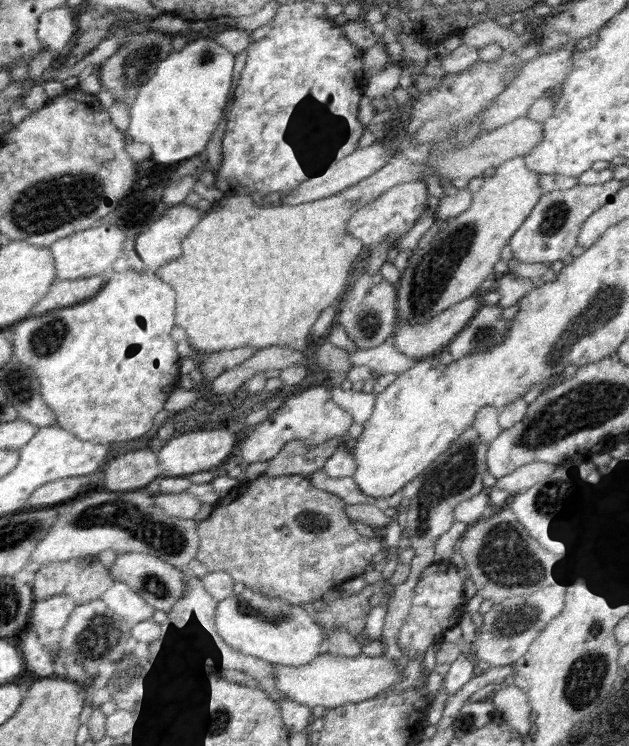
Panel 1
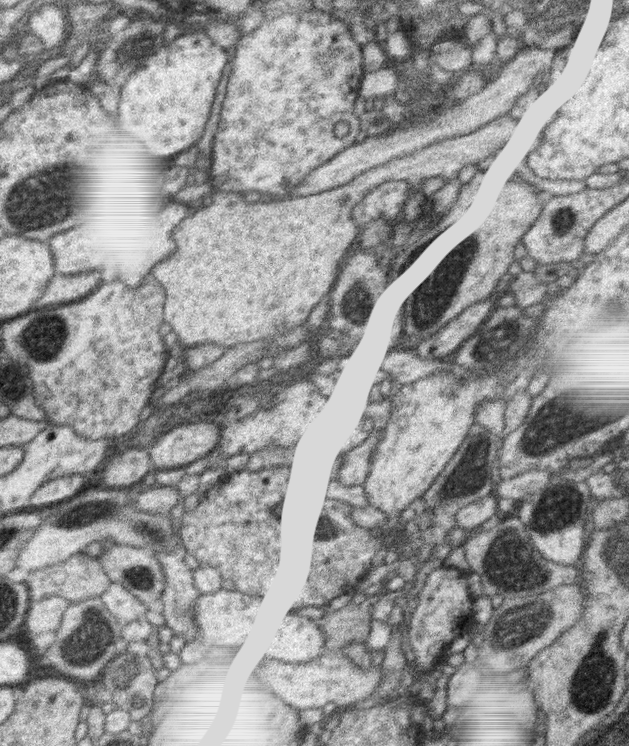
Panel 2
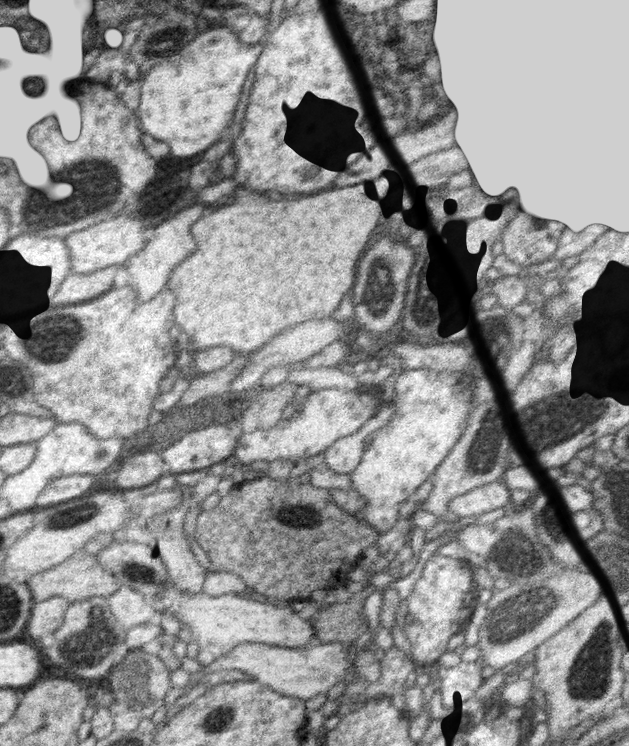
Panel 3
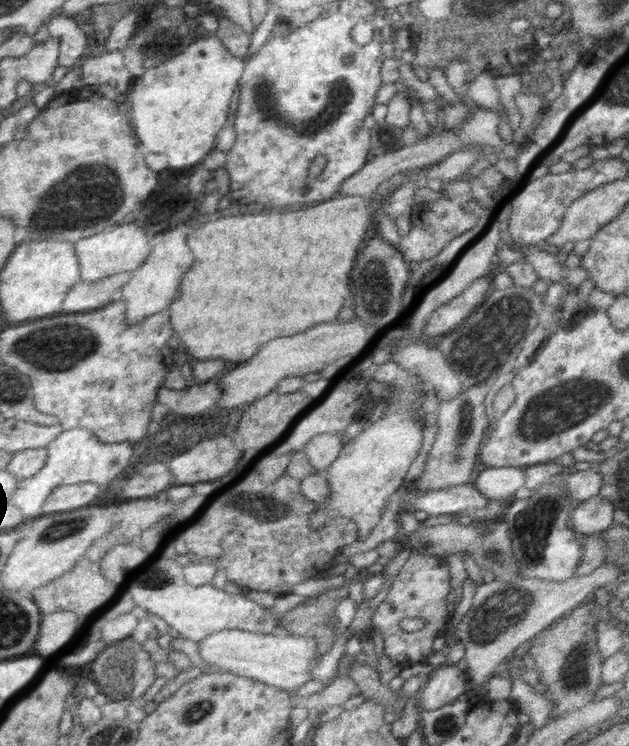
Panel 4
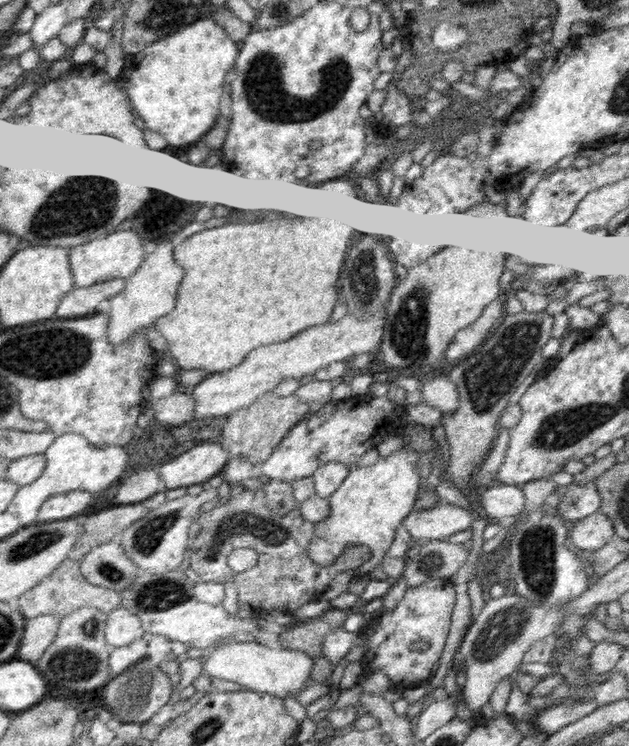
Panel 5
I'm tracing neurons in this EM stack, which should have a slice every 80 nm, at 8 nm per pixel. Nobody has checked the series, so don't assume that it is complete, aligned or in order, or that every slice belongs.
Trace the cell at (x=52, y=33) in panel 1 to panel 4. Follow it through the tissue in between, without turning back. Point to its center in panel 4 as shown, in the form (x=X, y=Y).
(x=72, y=40)

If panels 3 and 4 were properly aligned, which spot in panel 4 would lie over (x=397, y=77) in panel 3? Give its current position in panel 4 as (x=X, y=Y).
(x=421, y=73)

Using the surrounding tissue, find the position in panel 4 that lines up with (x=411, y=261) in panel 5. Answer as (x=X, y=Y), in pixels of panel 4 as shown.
(x=422, y=254)

